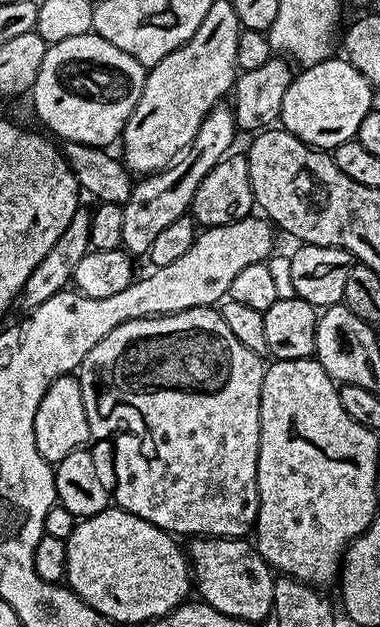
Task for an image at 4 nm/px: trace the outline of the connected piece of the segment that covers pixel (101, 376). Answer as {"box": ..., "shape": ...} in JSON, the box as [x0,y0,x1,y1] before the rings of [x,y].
{"box":[77,307,265,538],"shape":[[[193,307],[186,309],[180,313],[170,313],[164,317],[142,317],[141,319],[133,319],[121,323],[121,327],[113,327],[113,331],[109,331],[109,335],[105,335],[105,339],[101,339],[101,343],[97,343],[97,347],[93,347],[93,351],[89,351],[89,355],[85,355],[85,359],[81,362],[77,370],[79,378],[79,386],[81,387],[81,399],[85,403],[85,415],[89,419],[89,431],[92,438],[110,439],[114,444],[114,468],[115,482],[113,484],[113,501],[118,508],[137,515],[141,519],[145,519],[149,523],[153,523],[158,529],[163,529],[169,534],[180,535],[179,533],[187,533],[188,538],[193,537],[238,537],[246,538],[252,532],[255,520],[257,519],[257,511],[259,510],[259,492],[257,491],[257,451],[259,450],[259,412],[261,411],[261,383],[265,372],[265,365],[260,354],[249,351],[249,347],[244,347],[239,340],[233,335],[233,331],[229,331],[229,326],[225,324],[225,319],[221,319],[218,308],[215,307]]]}

